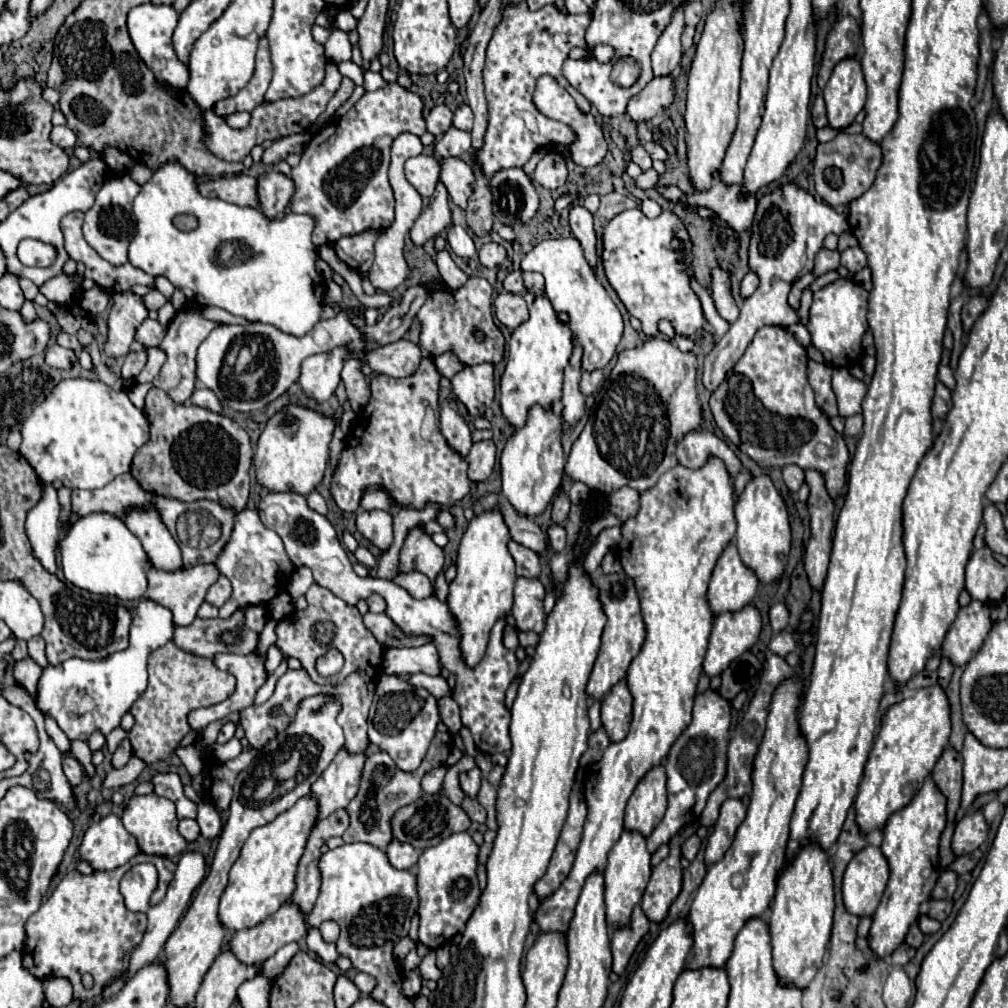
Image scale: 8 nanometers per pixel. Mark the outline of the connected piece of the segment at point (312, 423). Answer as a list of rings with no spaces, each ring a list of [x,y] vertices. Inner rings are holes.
[[[288,404],[286,408],[276,412],[260,434],[252,460],[258,484],[268,492],[296,492],[302,496],[310,494],[322,482],[332,432],[334,416],[328,418],[296,404]]]

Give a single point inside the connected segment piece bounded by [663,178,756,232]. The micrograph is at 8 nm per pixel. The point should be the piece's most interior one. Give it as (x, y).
(725, 200)

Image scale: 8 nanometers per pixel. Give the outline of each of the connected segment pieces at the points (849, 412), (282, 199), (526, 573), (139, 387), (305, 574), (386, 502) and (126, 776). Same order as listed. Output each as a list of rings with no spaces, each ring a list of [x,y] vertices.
[[[834,368],[832,388],[838,398],[838,414],[842,418],[854,416],[862,412],[862,400],[866,396],[866,386],[852,378],[846,368]]]
[[[266,172],[258,178],[258,198],[260,210],[268,218],[276,218],[284,212],[294,194],[294,184],[282,172]]]
[[[514,540],[508,542],[508,550],[516,562],[516,574],[524,578],[538,578],[540,574],[540,562],[538,554],[532,552],[530,548],[524,548],[522,544],[516,544]]]
[[[134,384],[132,388],[128,388],[128,398],[132,400],[132,404],[134,404],[134,406],[142,408],[144,396],[146,396],[146,384]]]
[[[304,566],[296,568],[296,570],[292,572],[292,576],[290,576],[290,582],[288,582],[288,592],[290,592],[290,596],[294,598],[294,602],[296,602],[302,594],[306,594],[306,590],[308,590],[312,584],[314,584],[312,572],[310,572],[308,568],[304,568]]]
[[[366,488],[364,490],[364,496],[360,498],[360,510],[372,510],[372,508],[378,508],[378,510],[384,510],[384,512],[398,512],[400,510],[400,504],[396,504],[388,492],[384,492],[384,488]]]
[[[132,756],[126,766],[116,769],[113,768],[104,778],[102,786],[104,788],[120,788],[124,784],[130,784],[130,782],[134,782],[138,778],[138,774],[144,770],[144,766],[146,764],[140,758]]]

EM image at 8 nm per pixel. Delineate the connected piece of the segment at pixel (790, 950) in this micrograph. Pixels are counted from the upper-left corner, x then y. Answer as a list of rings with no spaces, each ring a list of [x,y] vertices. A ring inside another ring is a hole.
[[[804,846],[792,864],[782,870],[768,916],[774,972],[782,986],[804,990],[814,980],[824,964],[824,952],[832,936],[832,914],[834,892],[828,854],[820,846]]]

